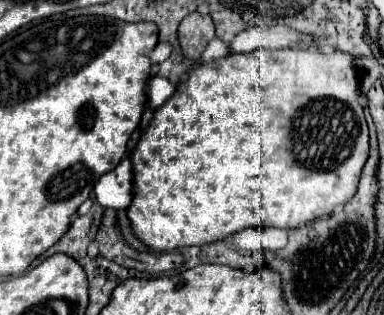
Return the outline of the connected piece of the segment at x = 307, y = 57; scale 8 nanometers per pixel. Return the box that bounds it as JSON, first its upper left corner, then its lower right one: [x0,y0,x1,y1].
[128,50,368,252]

